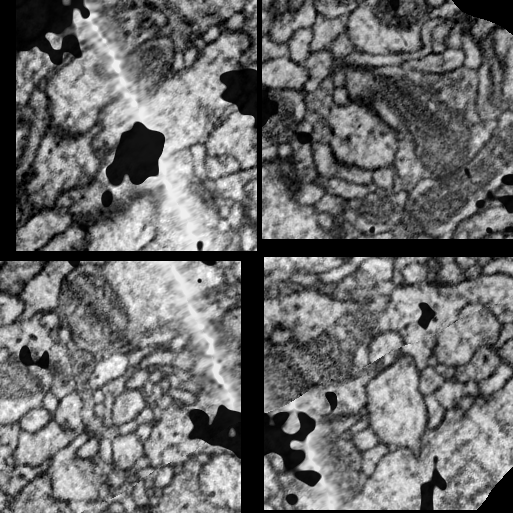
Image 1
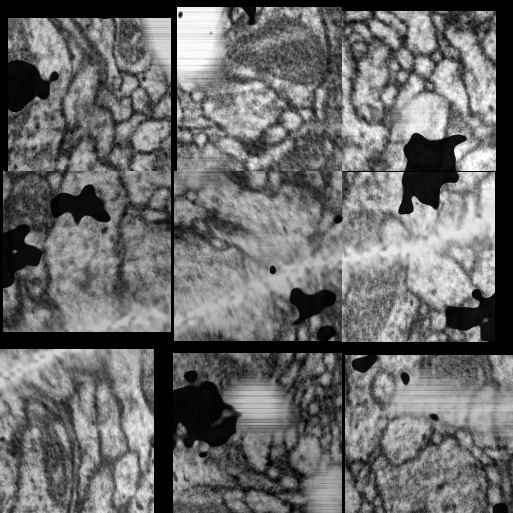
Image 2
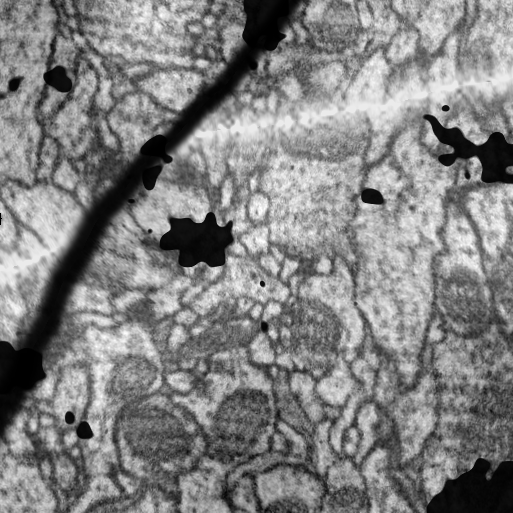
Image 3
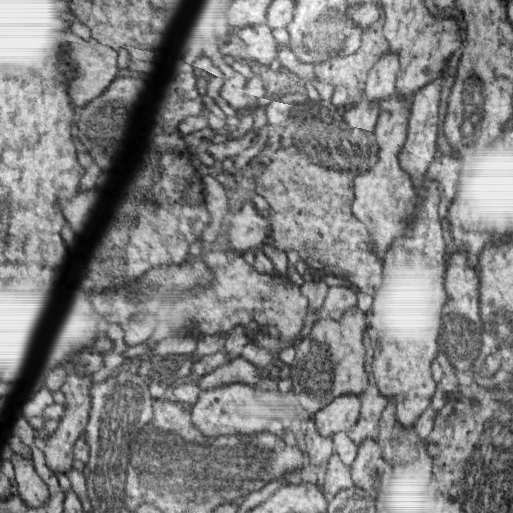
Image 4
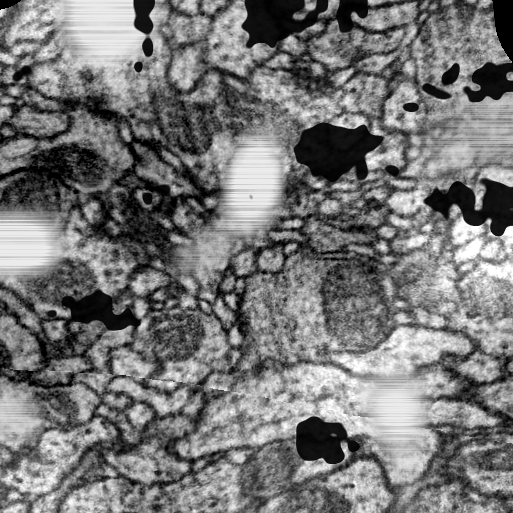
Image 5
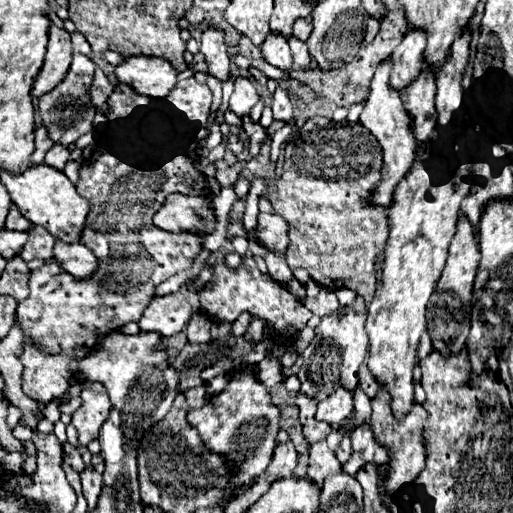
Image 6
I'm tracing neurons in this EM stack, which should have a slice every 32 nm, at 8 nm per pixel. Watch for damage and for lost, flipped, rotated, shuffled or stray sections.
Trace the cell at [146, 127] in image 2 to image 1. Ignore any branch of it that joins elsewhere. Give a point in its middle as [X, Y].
[288, 73]

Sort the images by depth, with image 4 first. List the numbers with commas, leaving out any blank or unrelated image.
4, 1, 2, 6, 5, 3

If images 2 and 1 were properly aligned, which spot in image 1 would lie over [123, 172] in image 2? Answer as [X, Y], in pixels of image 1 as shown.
[222, 117]

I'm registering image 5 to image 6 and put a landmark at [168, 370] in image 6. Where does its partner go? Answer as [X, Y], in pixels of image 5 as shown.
[104, 178]

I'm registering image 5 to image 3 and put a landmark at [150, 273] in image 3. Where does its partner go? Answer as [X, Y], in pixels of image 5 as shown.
[193, 165]

